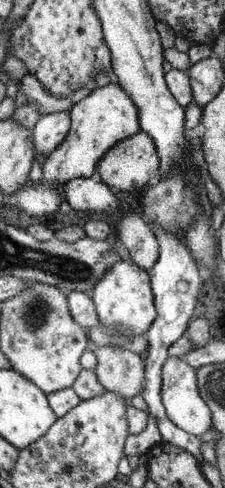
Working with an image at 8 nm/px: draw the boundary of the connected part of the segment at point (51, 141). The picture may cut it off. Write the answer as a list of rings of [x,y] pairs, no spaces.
[[[69,111],[40,117],[32,130],[35,154],[42,155],[44,158],[51,155],[52,151],[55,151],[70,134],[71,123]]]

